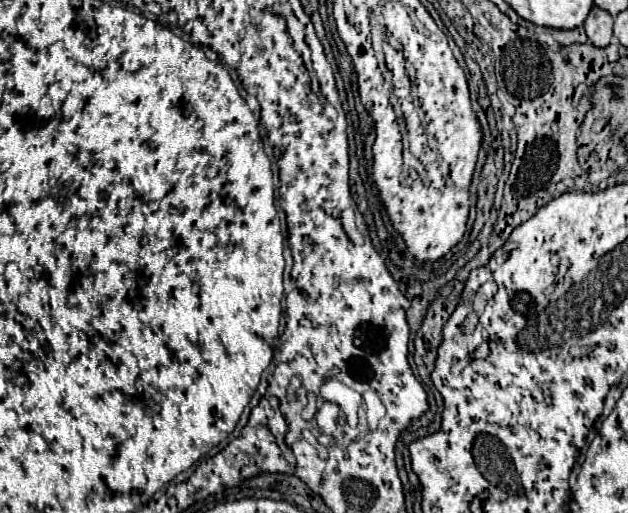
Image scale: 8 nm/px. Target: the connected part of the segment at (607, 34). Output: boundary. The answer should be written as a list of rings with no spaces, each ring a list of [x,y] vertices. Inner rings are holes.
[[[592,8],[586,22],[584,22],[584,28],[586,28],[586,36],[588,40],[596,46],[596,48],[606,48],[612,40],[612,16],[608,12],[604,12],[602,8]]]

